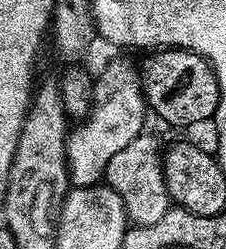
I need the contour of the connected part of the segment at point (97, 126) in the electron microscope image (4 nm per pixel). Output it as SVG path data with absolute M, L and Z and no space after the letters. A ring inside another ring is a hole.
M118 55L115 61L110 61L106 65L106 70L102 74L97 74L94 82L94 102L90 108L90 113L86 120L75 124L69 130L66 138L66 164L70 167L70 180L73 188L83 189L99 184L106 176L108 159L112 155L117 155L121 149L128 147L132 139L136 139L147 128L146 113L148 117L148 106L146 97L142 93L142 79L136 65L129 61L129 56Z

